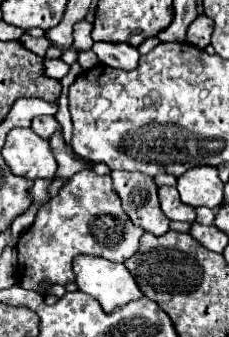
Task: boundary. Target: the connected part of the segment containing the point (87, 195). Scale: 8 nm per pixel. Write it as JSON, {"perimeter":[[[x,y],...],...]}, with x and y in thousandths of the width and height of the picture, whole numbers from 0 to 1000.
{"perimeter":[[[393,504],[341,510],[297,534],[297,546],[279,546],[262,558],[262,570],[218,593],[218,605],[192,605],[166,623],[140,677],[79,712],[79,730],[70,730],[79,736],[79,849],[201,878],[210,849],[227,849],[227,843],[288,849],[288,843],[323,837],[314,772],[332,760],[393,754],[393,760],[437,760],[437,766],[463,766],[489,777],[550,777],[603,742],[620,694],[629,694],[629,677],[585,671],[576,653],[533,623],[524,588],[498,570],[480,522],[437,522]]]}

